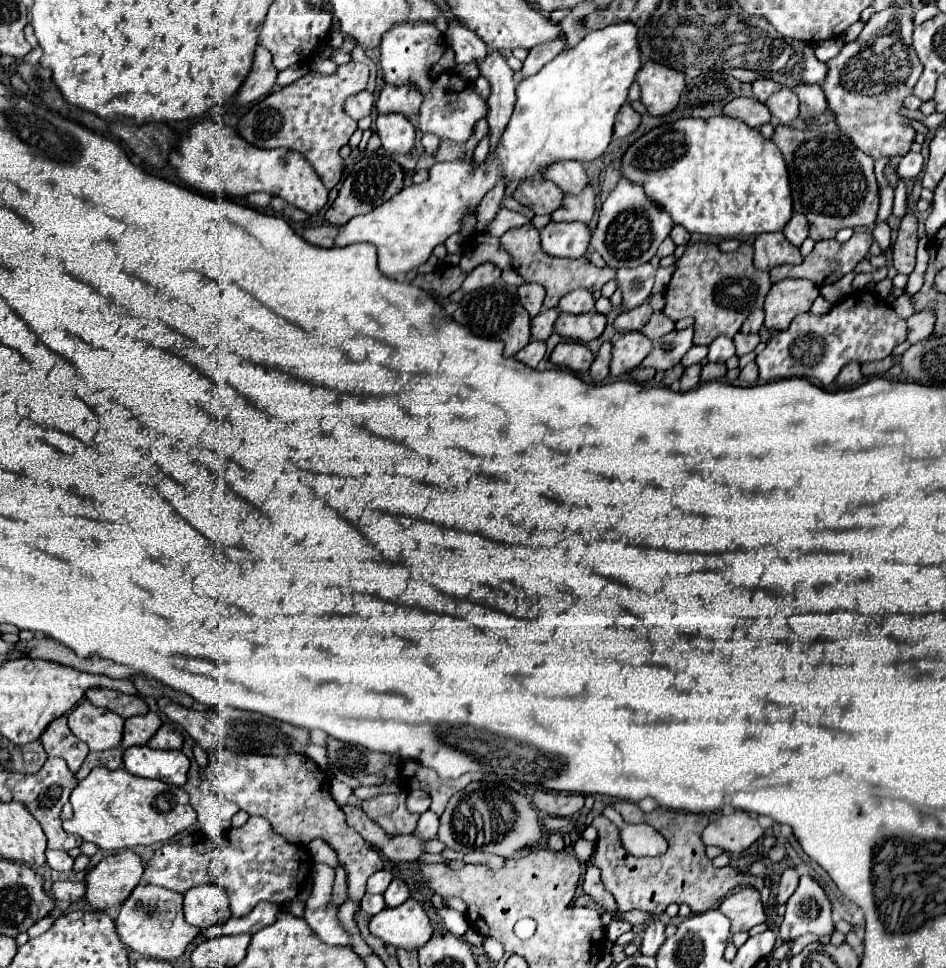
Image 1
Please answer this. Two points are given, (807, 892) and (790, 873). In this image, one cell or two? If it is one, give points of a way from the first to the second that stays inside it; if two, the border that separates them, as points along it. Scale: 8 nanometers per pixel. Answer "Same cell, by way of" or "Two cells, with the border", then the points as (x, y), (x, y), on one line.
Two cells, with the border (786, 905), (787, 900), (789, 900), (789, 898), (795, 893), (795, 890), (798, 888), (801, 872)

